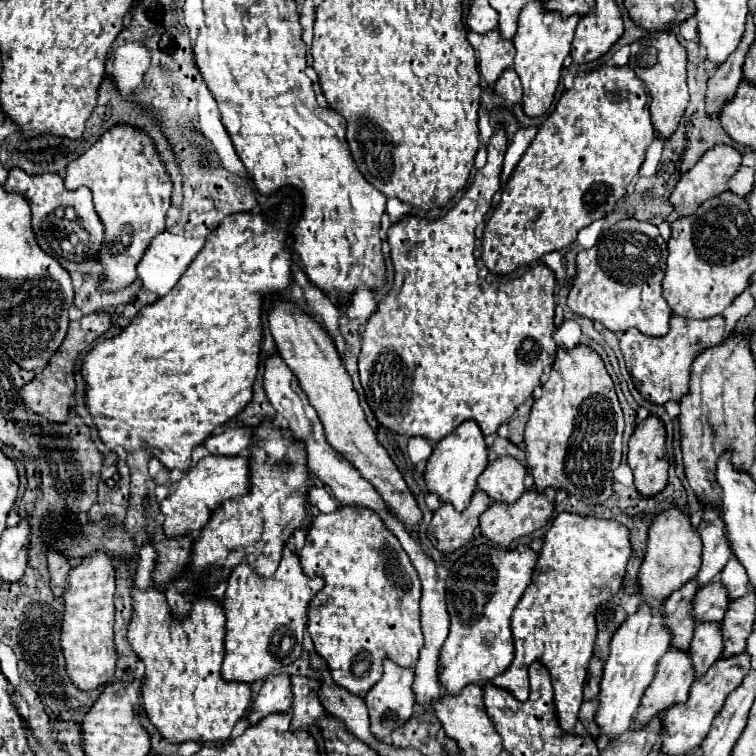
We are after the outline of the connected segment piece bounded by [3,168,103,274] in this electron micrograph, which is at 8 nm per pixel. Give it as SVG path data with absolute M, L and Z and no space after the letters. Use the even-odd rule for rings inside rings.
M13 168L9 172L9 178L3 188L7 192L21 194L31 206L33 232L41 250L53 256L67 272L101 274L103 268L97 260L97 252L103 244L103 226L93 208L89 188L79 188L71 192L63 186L63 178L59 178L57 174L29 176L19 168Z

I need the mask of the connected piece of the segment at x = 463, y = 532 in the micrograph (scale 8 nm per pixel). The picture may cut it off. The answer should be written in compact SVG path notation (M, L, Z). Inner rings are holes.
M475 492L469 506L461 512L457 512L451 504L441 504L441 508L433 514L433 532L427 532L427 538L437 550L445 554L459 550L469 540L473 540L473 534L479 528L479 516L487 510L487 506L489 498L481 492Z

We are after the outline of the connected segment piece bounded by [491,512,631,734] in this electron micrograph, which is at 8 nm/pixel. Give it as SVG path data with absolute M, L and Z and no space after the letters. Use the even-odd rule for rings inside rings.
M561 512L543 538L531 584L511 616L515 658L505 674L493 678L491 684L505 688L519 702L525 702L529 680L527 670L533 662L541 662L551 674L555 714L559 726L567 734L573 732L583 702L583 682L587 678L587 666L593 656L597 634L597 604L611 600L619 592L629 556L629 530L617 520L597 520L591 516Z

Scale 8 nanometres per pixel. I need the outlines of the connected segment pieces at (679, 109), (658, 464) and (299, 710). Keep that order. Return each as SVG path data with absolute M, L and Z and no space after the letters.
M657 32L651 40L637 40L631 44L631 56L629 56L631 70L645 82L649 94L651 94L651 122L655 128L655 134L663 140L669 140L673 132L677 130L683 112L689 104L689 90L687 90L687 52L677 42L673 32Z
M649 416L635 428L629 438L627 464L641 496L651 498L665 490L669 460L665 454L665 426L657 416Z
M291 676L293 706L291 706L291 730L305 730L315 720L325 716L325 708L317 696L319 682L307 676Z

